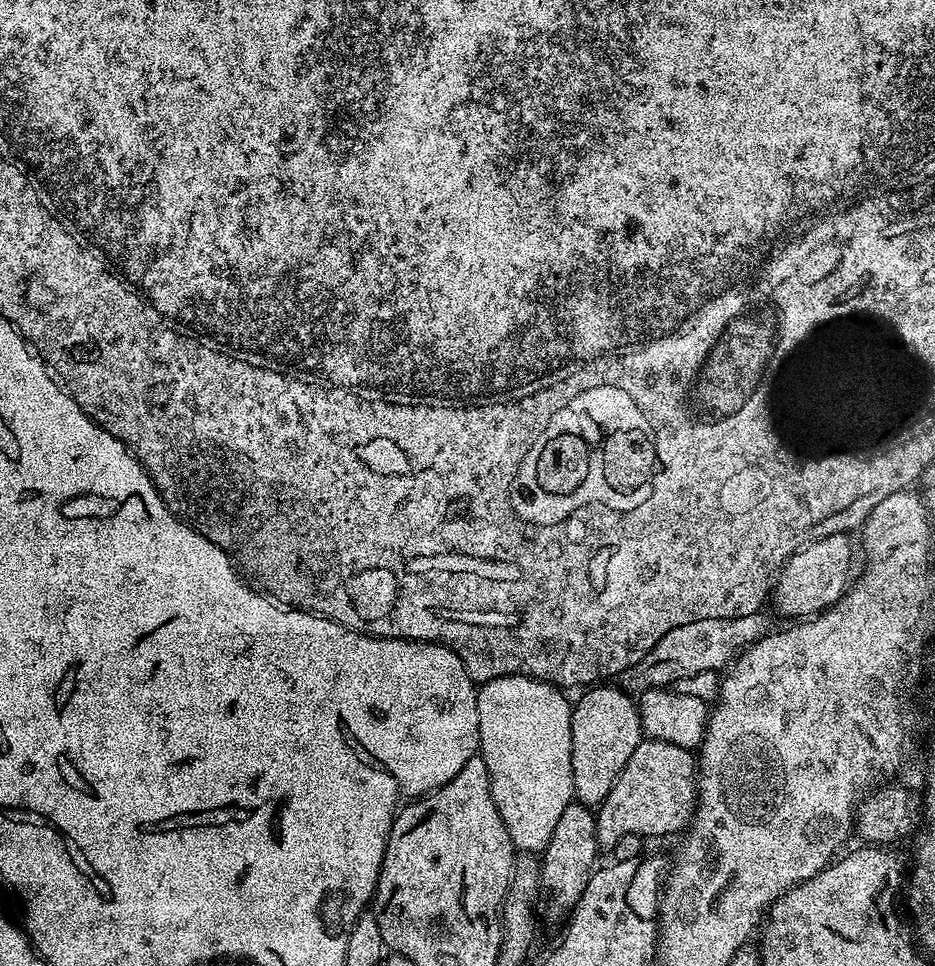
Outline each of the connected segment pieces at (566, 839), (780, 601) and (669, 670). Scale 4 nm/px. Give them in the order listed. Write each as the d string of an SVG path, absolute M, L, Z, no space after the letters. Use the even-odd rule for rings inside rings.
M573 802L562 810L558 826L554 826L554 838L544 847L540 861L540 891L542 893L542 916L548 920L563 921L576 907L586 882L590 882L598 867L596 861L596 813L587 804Z
M843 532L830 534L826 538L810 542L804 548L799 548L784 563L775 577L774 587L770 593L771 603L776 603L776 608L782 615L796 616L792 618L818 616L844 597L853 579L852 544L848 539Z
M763 611L733 620L700 620L662 634L658 642L648 651L646 658L633 668L627 668L618 677L619 687L629 694L647 692L650 688L667 688L679 685L681 680L703 672L719 673L727 669L736 657L748 647L767 636L770 631ZM721 668L721 669L720 669Z

